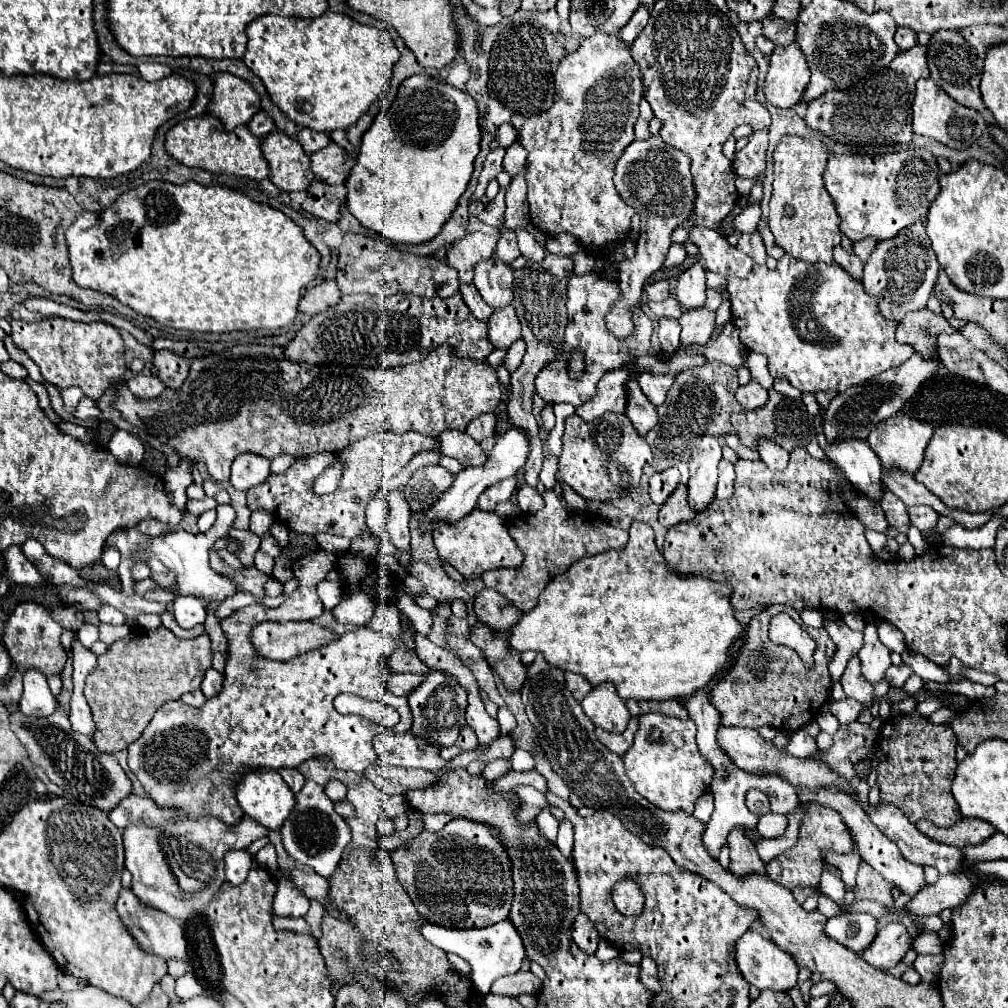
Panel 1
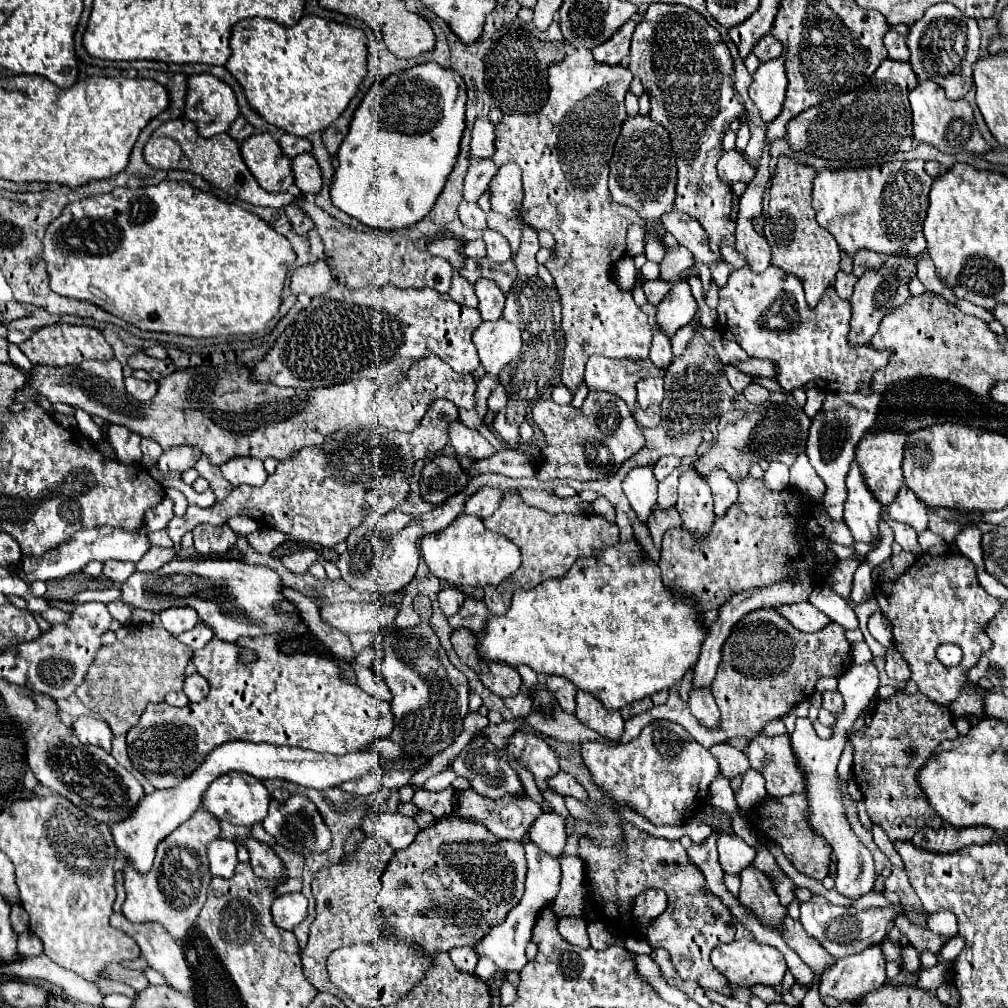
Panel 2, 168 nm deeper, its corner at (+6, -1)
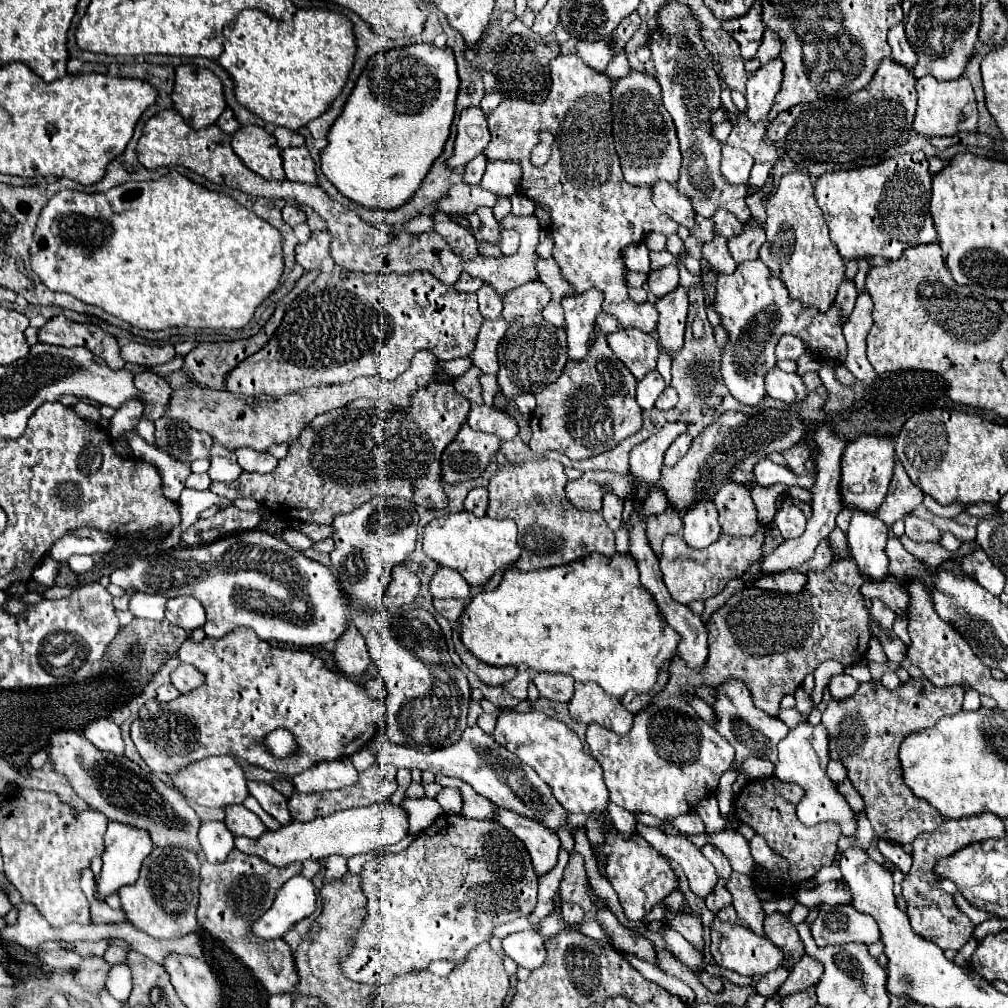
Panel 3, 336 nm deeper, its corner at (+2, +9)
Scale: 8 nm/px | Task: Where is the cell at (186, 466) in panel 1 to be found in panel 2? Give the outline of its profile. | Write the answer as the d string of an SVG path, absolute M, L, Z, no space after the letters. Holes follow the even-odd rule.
M179 446L179 448L171 448L165 450L163 456L157 462L159 472L187 472L189 468L195 466L195 462L201 458L199 448L193 446Z

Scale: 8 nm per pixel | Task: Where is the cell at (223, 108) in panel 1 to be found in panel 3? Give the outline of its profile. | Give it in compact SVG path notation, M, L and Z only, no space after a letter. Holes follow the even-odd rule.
M183 64L175 68L175 84L173 84L171 100L173 100L173 108L183 116L183 120L193 130L209 128L211 124L217 122L219 114L227 108L223 98L223 84L219 82L219 78L211 70L193 64Z

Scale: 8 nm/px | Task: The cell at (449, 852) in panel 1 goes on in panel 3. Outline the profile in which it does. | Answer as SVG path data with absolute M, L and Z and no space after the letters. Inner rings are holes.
M443 814L439 816L433 826L429 826L425 832L421 832L413 844L405 850L405 852L389 852L385 854L383 858L375 858L375 860L369 860L361 874L361 888L363 888L363 894L367 896L367 910L369 910L369 916L363 924L363 928L359 930L359 934L355 936L355 946L351 950L351 954L347 956L347 960L343 962L343 972L347 978L355 980L355 982L365 982L365 984L371 984L371 986L381 986L381 984L389 984L395 976L399 974L417 974L417 972L423 972L431 962L435 960L449 960L453 962L455 966L461 966L465 960L467 960L467 954L479 946L481 942L487 942L491 940L493 936L493 930L505 922L511 922L515 918L521 918L521 916L527 916L535 904L537 904L537 876L533 872L533 866L531 866L531 856L527 854L523 842L519 842L519 838L515 838L505 826L499 826L497 822L487 822L487 820L467 820L463 818L461 814Z

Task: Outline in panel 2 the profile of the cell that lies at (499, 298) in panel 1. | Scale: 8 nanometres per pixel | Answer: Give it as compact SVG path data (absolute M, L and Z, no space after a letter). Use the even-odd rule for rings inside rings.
M487 278L477 280L475 294L479 298L479 312L483 320L499 320L503 316L505 294L493 280L487 280Z

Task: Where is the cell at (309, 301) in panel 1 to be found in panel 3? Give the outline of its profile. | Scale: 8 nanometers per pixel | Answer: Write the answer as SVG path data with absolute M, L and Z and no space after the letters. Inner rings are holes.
M311 232L309 240L299 244L295 248L295 260L305 270L315 270L321 266L321 262L329 256L331 248L331 234L329 232Z

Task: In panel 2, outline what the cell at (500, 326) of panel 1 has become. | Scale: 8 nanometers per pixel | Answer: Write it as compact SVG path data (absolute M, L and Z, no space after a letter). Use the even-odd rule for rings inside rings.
M507 320L481 322L473 332L473 344L479 352L481 366L499 374L507 364L515 362L521 354L521 332Z

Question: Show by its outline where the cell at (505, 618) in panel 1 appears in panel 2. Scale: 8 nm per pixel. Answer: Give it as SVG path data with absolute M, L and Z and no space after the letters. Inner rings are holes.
M469 596L465 600L465 604L461 606L461 610L449 618L449 624L457 630L457 628L471 628L475 630L475 634L483 632L483 624L487 624L487 604L483 604L483 600L477 600L473 596Z

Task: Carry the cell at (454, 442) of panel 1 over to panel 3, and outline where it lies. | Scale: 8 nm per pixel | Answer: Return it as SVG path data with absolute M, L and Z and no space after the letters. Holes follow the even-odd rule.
M485 402L483 404L471 404L467 422L473 430L495 434L501 440L511 440L519 432L517 422L507 412L503 412L495 406L487 406Z

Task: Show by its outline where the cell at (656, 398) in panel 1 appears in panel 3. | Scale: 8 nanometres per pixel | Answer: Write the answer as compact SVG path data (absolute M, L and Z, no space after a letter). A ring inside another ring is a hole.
M653 370L649 372L639 384L637 384L637 404L643 408L643 410L651 410L655 406L655 400L657 396L665 390L665 382L663 382L663 376Z

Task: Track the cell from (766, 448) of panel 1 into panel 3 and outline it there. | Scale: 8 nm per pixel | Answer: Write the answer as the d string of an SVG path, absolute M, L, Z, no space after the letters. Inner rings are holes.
M763 458L755 464L755 470L753 470L753 480L751 482L745 482L743 486L747 490L753 488L753 484L759 484L759 486L771 486L771 484L787 484L787 486L801 486L803 488L811 488L815 480L813 477L798 477L789 470L789 468L783 468L775 462L771 462L769 458Z

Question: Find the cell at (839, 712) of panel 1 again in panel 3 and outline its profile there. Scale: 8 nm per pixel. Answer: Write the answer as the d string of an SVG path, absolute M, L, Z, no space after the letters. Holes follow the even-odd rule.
M839 674L839 676L833 676L831 682L829 682L829 692L833 698L847 698L851 696L855 690L859 688L859 682L849 676L849 674Z

